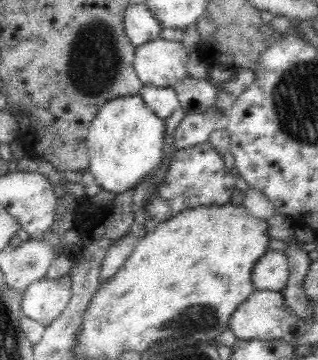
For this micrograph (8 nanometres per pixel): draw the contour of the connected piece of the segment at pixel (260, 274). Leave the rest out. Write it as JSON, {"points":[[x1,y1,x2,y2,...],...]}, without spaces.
{"points":[[266,251,255,261,251,269,253,289,279,292,287,282,289,266,281,251]]}

